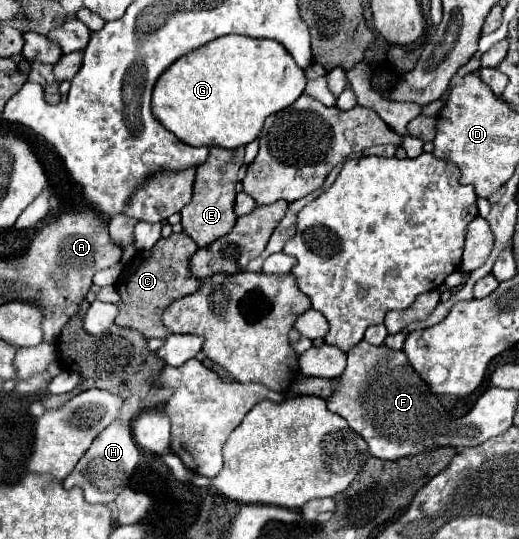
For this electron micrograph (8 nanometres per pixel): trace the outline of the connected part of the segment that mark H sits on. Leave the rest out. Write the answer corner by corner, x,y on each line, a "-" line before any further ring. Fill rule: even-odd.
131,395
125,399
121,413
127,413
127,419
117,419
111,427
107,427
99,437
95,437
93,445
89,451
79,459
75,469
63,479
63,487
81,487
85,493
87,503
111,503
127,485
133,469
137,467
139,461
139,447
133,441
131,429
129,429
129,419
137,415
139,411
139,395

